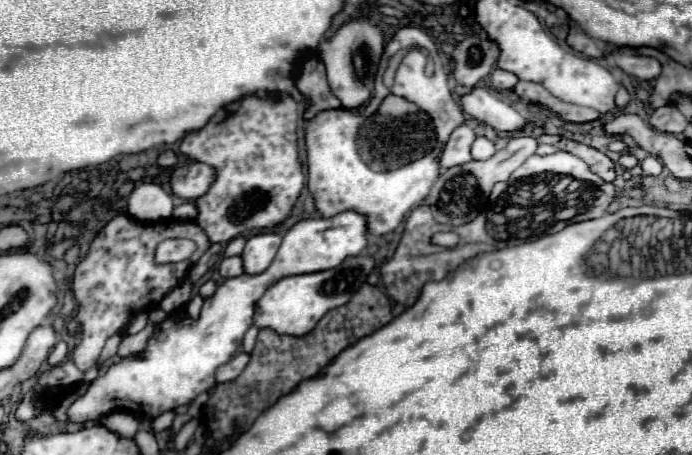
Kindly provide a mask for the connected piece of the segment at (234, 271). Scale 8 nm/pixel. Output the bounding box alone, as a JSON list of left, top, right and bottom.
[219,256,245,278]

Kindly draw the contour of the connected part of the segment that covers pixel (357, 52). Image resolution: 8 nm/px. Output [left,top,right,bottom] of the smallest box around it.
[319,20,383,108]

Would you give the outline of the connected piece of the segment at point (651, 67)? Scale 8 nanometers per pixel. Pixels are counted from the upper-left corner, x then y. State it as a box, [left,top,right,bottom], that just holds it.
[613,50,661,80]

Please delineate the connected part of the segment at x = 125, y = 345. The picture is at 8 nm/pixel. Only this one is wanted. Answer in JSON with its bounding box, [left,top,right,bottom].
[117,322,153,356]

